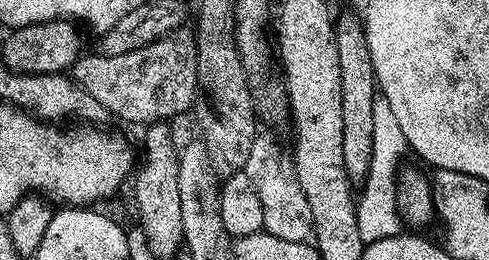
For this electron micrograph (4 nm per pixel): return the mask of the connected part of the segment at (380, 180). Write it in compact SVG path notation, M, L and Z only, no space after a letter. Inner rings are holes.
M384 95L375 99L374 108L375 131L373 132L373 154L369 173L363 178L365 190L360 190L357 202L357 219L359 233L365 243L379 241L388 237L396 237L402 232L403 216L398 208L397 168L401 165L401 156L407 153L405 136L399 128L399 122L391 112L391 103L387 103Z

